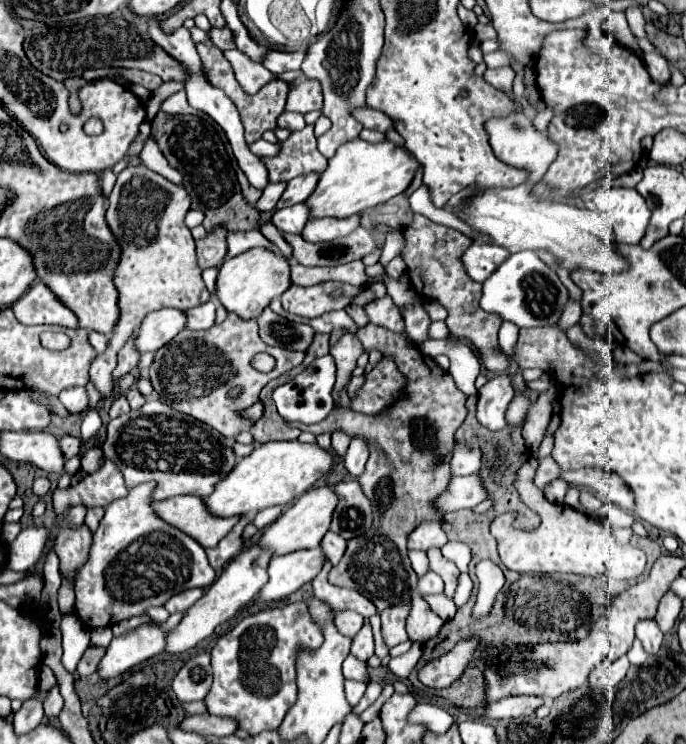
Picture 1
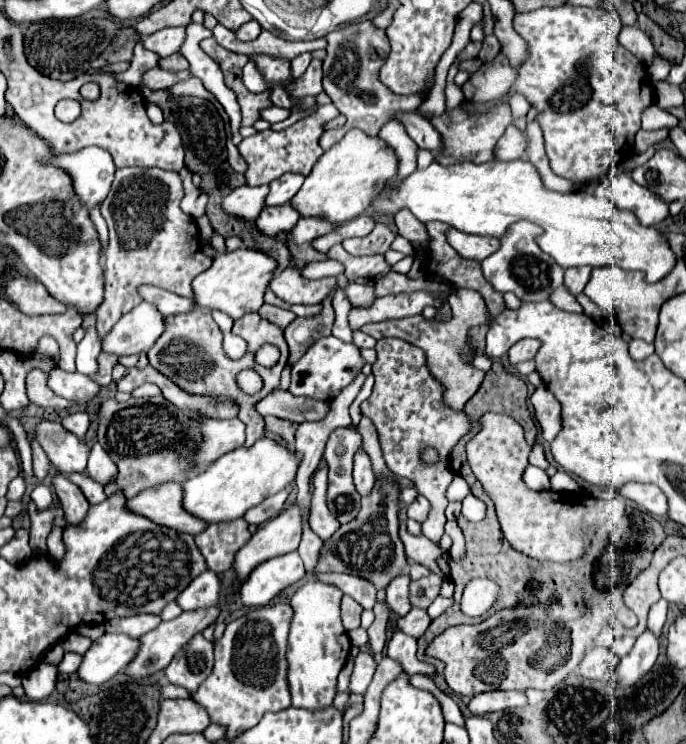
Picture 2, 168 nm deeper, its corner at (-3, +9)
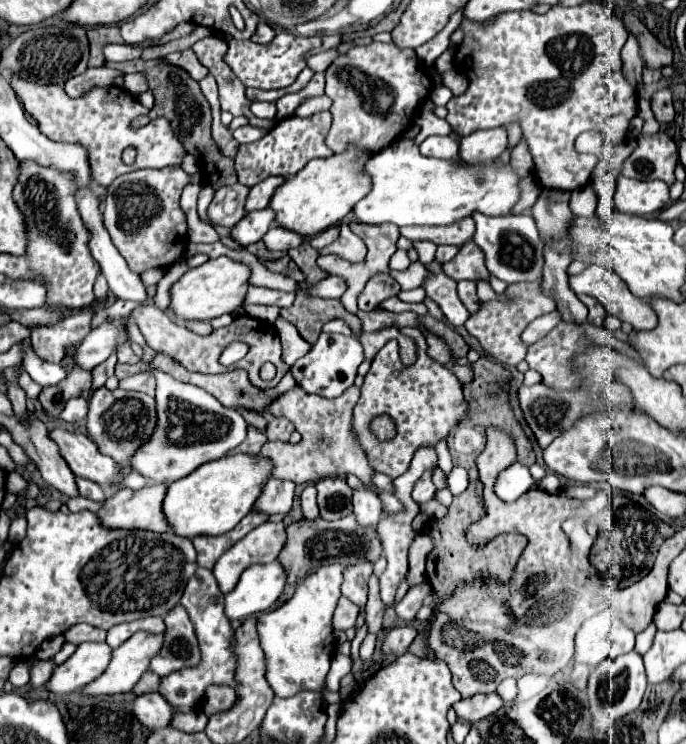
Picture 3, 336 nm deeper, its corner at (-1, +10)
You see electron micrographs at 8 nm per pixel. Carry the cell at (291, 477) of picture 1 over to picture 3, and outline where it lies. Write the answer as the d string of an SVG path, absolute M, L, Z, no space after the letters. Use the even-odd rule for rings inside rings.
M234 455L210 461L198 467L186 479L170 483L162 503L170 531L178 537L192 539L196 535L222 535L234 529L258 499L262 481L270 477L270 471L270 461L260 455Z

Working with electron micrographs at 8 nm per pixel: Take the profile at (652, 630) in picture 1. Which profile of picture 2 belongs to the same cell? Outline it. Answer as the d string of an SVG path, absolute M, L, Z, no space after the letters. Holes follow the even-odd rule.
M644 630L642 636L638 636L632 652L624 656L616 668L616 680L620 686L632 686L636 684L656 662L658 658L658 638L652 630Z

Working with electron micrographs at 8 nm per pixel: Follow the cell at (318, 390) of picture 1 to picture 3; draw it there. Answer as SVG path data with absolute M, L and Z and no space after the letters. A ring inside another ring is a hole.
M320 333L320 337L314 343L314 347L304 357L300 357L290 367L290 371L292 371L294 379L296 379L296 383L306 393L314 393L314 395L320 395L320 397L338 397L348 387L352 387L352 383L356 379L356 371L358 371L362 361L364 361L362 345L360 345L360 341L354 335Z

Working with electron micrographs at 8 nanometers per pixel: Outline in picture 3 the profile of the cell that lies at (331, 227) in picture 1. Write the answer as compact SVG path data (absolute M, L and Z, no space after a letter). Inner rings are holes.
M272 225L268 233L262 237L262 243L268 251L288 251L292 247L298 247L304 239L298 233L290 233L288 229Z

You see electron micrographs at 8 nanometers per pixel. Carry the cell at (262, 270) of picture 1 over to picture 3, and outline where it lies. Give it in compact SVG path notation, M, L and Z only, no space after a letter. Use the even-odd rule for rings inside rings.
M228 257L210 259L194 269L188 269L172 287L170 287L170 305L168 309L178 321L210 321L224 313L234 313L246 295L250 269L242 263L236 263Z

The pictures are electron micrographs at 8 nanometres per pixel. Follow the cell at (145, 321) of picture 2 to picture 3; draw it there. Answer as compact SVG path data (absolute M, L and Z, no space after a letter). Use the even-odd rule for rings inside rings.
M116 319L114 323L102 323L92 329L90 335L76 347L72 361L80 369L94 369L98 363L106 361L110 353L124 341L128 339L120 319Z

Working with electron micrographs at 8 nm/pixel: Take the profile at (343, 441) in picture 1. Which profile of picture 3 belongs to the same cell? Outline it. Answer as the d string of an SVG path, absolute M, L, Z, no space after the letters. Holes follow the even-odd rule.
M306 487L300 495L302 499L302 511L306 519L316 519L318 517L318 505L316 505L316 489L314 487Z

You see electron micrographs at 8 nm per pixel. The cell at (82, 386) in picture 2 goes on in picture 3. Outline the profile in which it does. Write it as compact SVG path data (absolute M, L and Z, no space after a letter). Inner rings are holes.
M22 345L22 367L24 371L32 377L32 381L36 381L38 385L46 387L46 385L56 385L60 383L64 377L66 377L66 369L62 365L56 365L56 363L46 363L42 361L32 345Z

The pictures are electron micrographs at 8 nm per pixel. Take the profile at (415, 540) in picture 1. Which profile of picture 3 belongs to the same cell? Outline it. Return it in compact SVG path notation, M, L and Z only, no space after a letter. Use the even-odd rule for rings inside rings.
M426 469L426 473L416 481L416 487L414 487L414 491L412 491L412 499L414 499L416 503L420 503L420 501L430 501L430 499L434 497L436 487L434 487L434 483L432 483L432 473L434 473L434 469Z

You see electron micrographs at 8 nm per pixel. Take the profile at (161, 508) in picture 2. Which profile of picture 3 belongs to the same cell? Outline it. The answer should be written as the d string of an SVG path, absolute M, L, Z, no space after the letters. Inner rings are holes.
M152 483L140 491L120 489L110 495L98 511L100 523L108 529L144 529L144 531L168 531L168 523L162 513L162 499L166 485Z

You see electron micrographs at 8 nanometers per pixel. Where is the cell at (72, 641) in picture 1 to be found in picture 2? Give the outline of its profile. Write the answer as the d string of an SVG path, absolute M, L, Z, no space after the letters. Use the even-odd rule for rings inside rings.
M40 662L32 672L22 676L22 688L30 702L42 702L56 690L58 670L52 664Z

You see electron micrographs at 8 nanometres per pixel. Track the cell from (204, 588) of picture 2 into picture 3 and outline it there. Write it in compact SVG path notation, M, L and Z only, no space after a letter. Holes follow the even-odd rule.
M198 567L198 571L188 579L180 603L186 607L190 621L194 625L202 661L200 661L200 665L196 665L196 669L180 669L178 673L170 673L170 677L162 677L162 685L160 685L158 693L162 697L166 697L166 701L170 701L170 707L174 711L190 713L190 711L194 711L196 705L200 705L200 701L204 699L204 693L210 685L238 687L238 681L236 681L238 657L232 649L236 643L234 629L230 627L230 621L224 615L224 595L220 593L210 569Z

